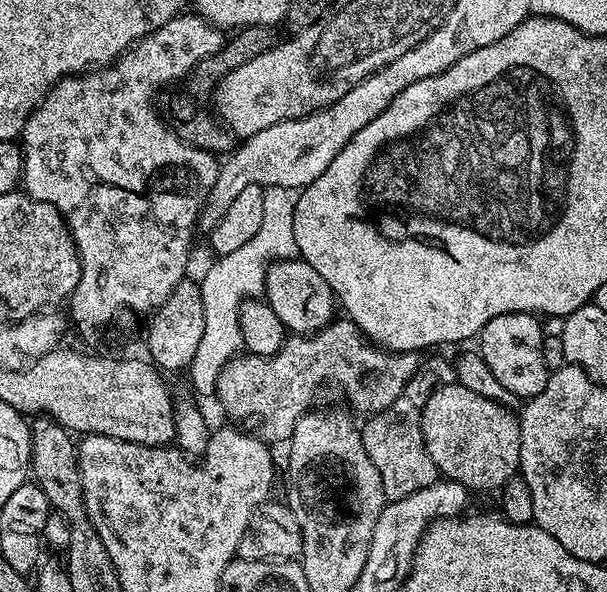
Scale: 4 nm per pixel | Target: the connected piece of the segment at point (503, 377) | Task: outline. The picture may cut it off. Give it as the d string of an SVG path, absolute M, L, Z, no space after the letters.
M527 311L502 313L490 321L486 321L478 336L478 354L490 365L498 382L506 385L506 389L517 400L527 401L534 398L542 389L546 389L546 381L550 374L544 360L545 328L540 328L541 320Z

